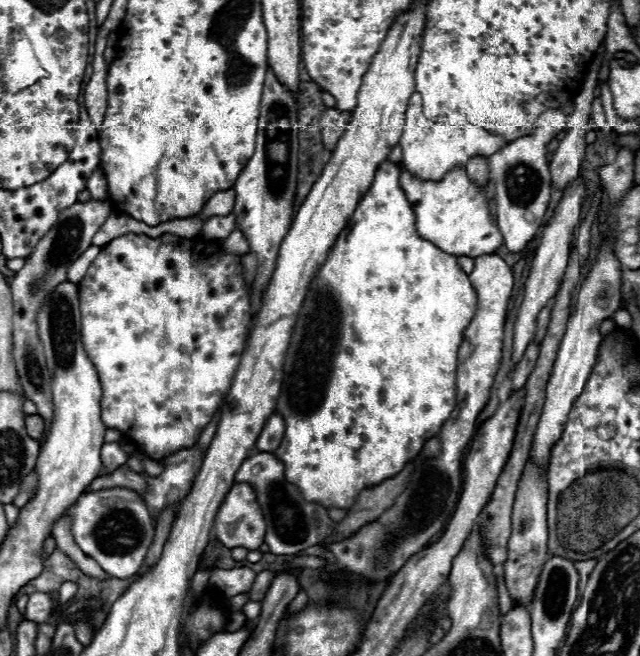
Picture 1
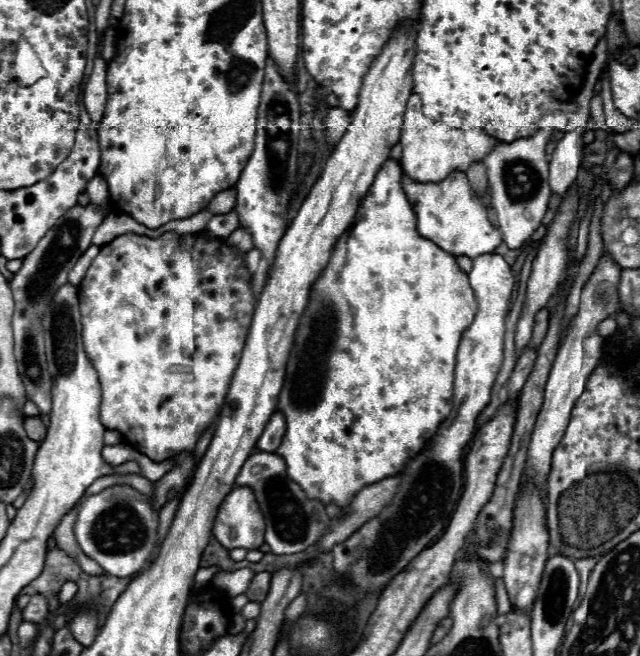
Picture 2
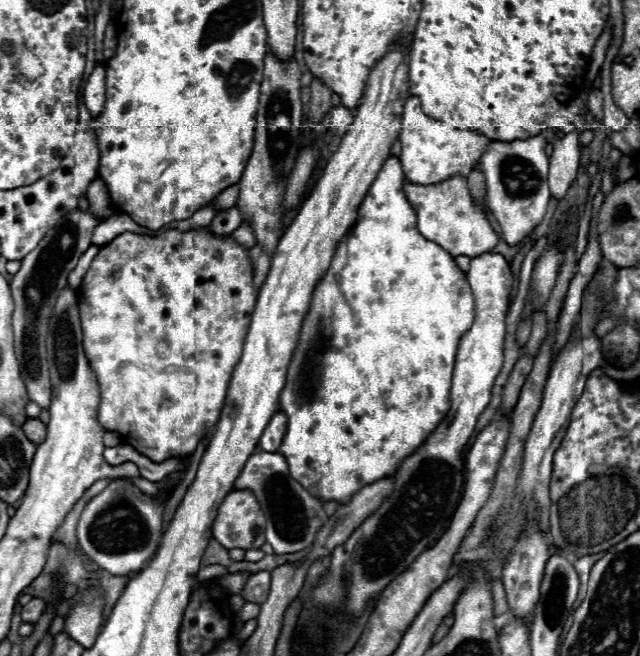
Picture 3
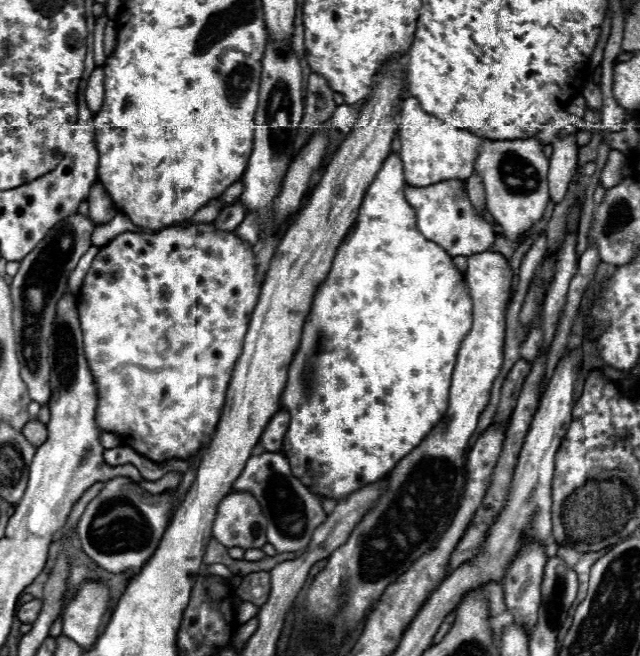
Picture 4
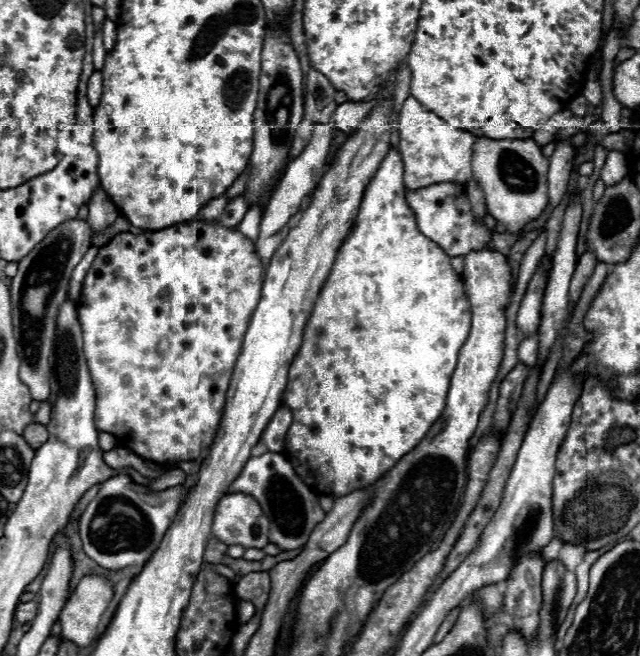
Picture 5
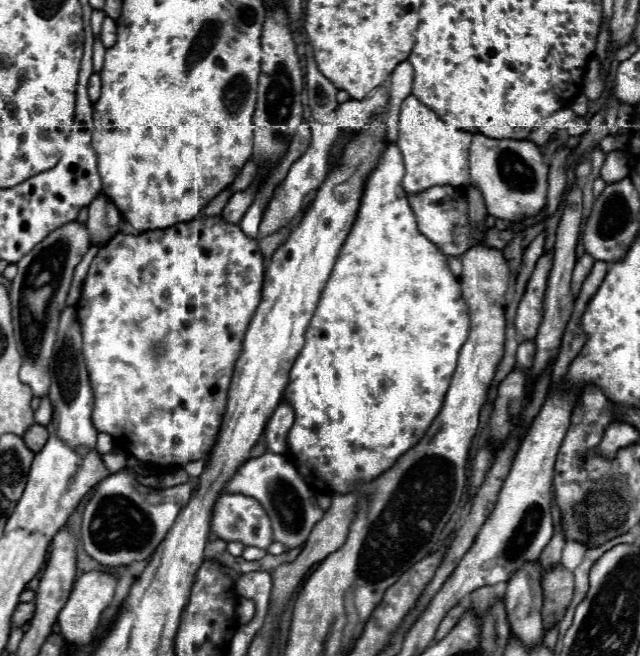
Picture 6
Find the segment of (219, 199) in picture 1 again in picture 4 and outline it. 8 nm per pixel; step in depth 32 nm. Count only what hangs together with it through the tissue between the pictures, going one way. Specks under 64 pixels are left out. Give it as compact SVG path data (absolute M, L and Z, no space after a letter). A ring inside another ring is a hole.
M240 178L238 182L234 182L234 184L232 184L224 194L222 194L222 200L226 202L226 206L230 206L230 204L240 196L240 194L242 194L242 178Z

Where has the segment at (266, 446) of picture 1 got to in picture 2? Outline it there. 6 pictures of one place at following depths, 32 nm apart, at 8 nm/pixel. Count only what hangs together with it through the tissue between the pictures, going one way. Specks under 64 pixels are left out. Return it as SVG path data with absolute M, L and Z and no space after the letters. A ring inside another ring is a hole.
M276 412L276 414L270 418L270 422L266 424L266 428L264 428L262 436L258 438L258 444L256 444L256 446L258 446L260 450L264 450L264 452L276 452L276 448L278 448L280 442L282 442L284 432L286 432L286 418L284 418L284 414Z

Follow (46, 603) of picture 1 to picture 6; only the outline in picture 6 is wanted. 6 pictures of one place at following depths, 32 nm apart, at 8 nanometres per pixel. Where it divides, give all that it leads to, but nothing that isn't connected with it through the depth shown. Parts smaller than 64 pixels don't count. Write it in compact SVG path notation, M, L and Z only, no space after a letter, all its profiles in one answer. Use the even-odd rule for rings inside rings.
M20 602L20 604L16 606L14 614L12 614L12 626L14 626L14 628L20 628L20 626L24 626L26 622L30 622L32 616L34 616L34 610L36 610L34 602Z

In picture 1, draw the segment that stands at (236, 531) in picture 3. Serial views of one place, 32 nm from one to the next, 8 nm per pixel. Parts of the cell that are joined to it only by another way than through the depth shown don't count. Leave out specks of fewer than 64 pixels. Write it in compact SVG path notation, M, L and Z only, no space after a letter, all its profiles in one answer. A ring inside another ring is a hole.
M232 486L218 508L212 532L216 532L216 538L226 548L240 546L246 550L256 550L264 544L266 520L260 504L256 502L256 492L252 486Z

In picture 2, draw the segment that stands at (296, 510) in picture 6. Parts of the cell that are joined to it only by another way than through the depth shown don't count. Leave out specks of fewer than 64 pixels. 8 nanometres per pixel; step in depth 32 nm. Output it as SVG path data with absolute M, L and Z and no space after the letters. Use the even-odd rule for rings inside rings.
M252 454L236 476L236 486L250 486L254 490L256 500L266 516L266 544L270 544L272 554L294 554L306 550L308 546L316 544L330 522L324 512L324 504L320 500L310 500L296 482L286 478L286 462L282 462L278 454Z

